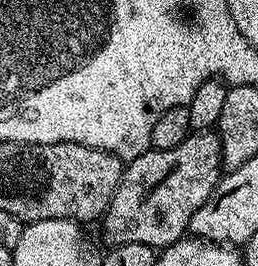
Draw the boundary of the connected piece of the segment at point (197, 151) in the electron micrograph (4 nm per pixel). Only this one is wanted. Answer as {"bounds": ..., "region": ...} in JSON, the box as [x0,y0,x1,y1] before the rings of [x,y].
{"bounds":[101,130,224,249],"region":[[[214,130],[191,134],[181,145],[174,149],[154,149],[146,151],[141,157],[130,160],[124,166],[123,176],[111,198],[111,204],[101,216],[103,239],[107,245],[117,243],[140,243],[156,249],[162,249],[188,234],[193,213],[207,204],[207,198],[215,192],[221,172],[224,170],[221,157],[221,145]]]}

